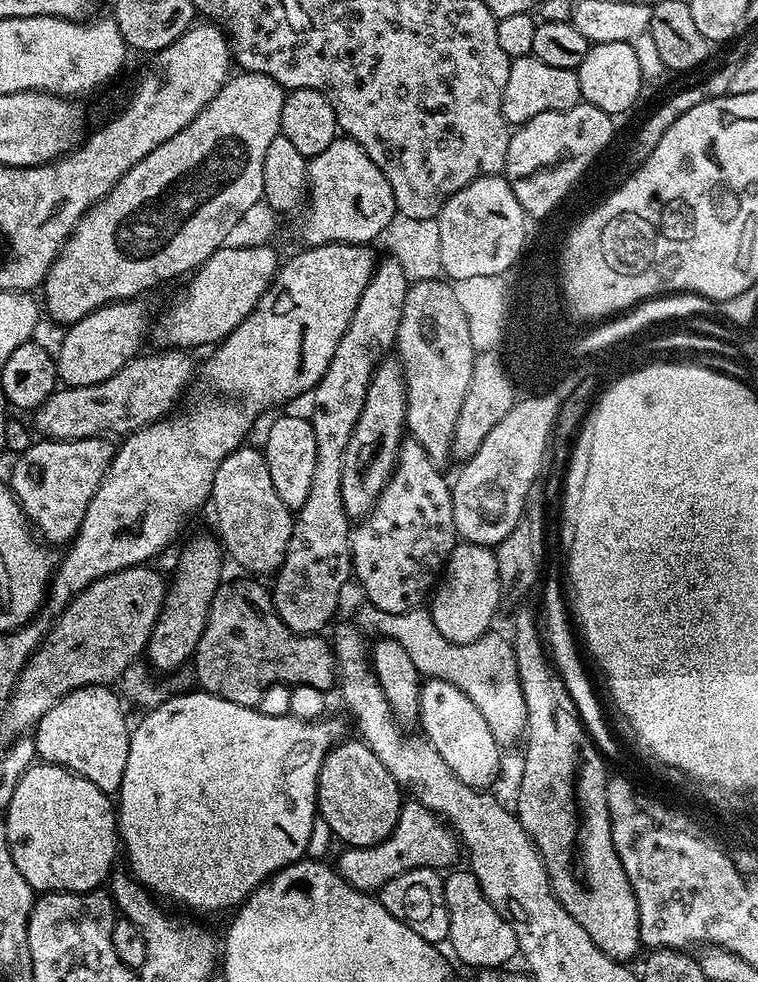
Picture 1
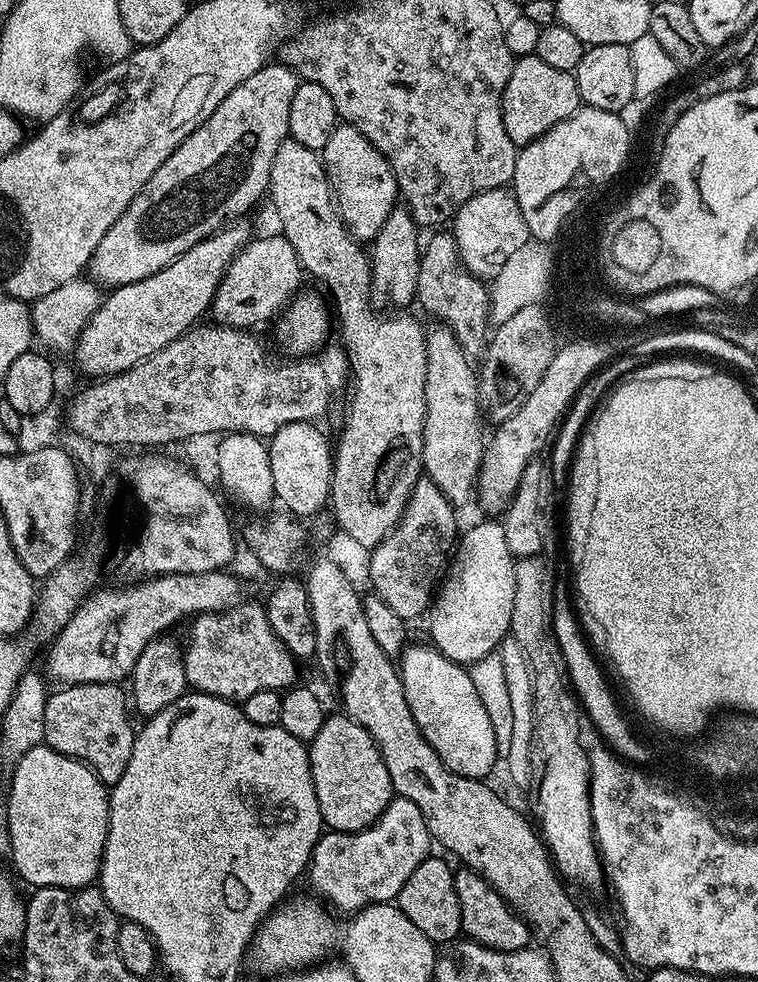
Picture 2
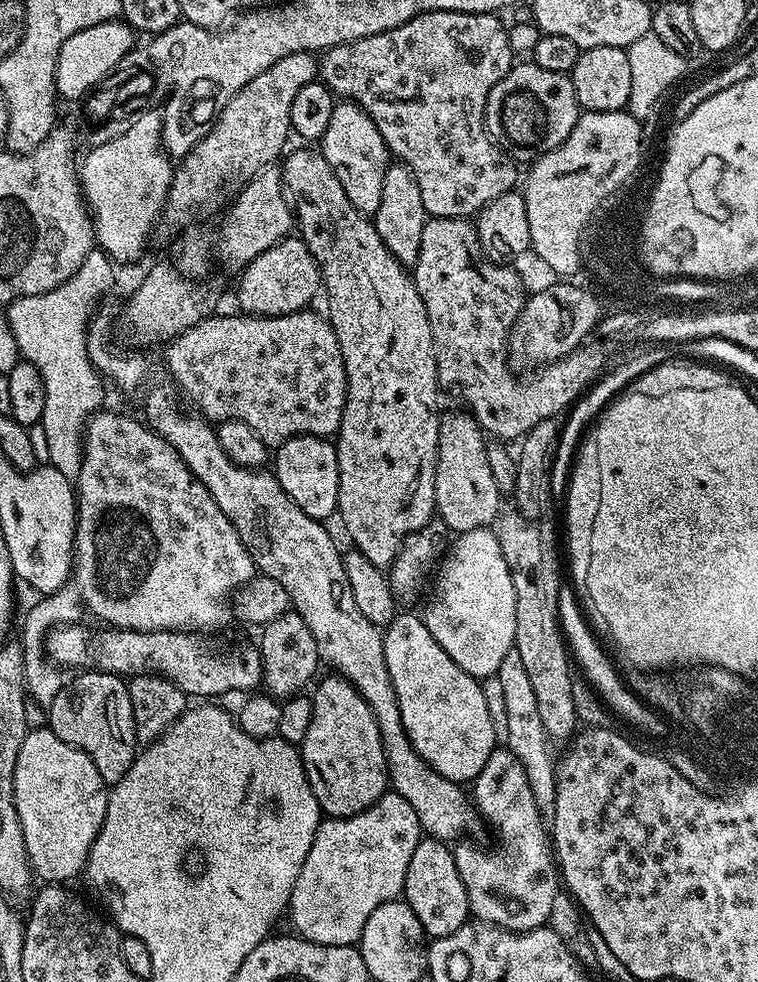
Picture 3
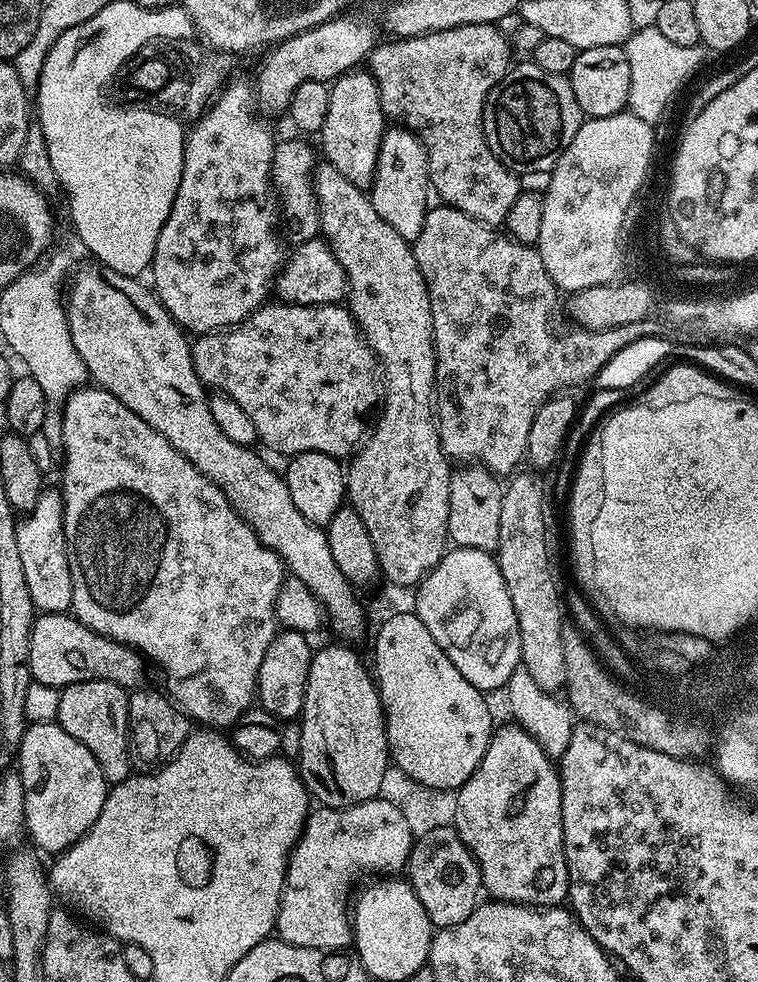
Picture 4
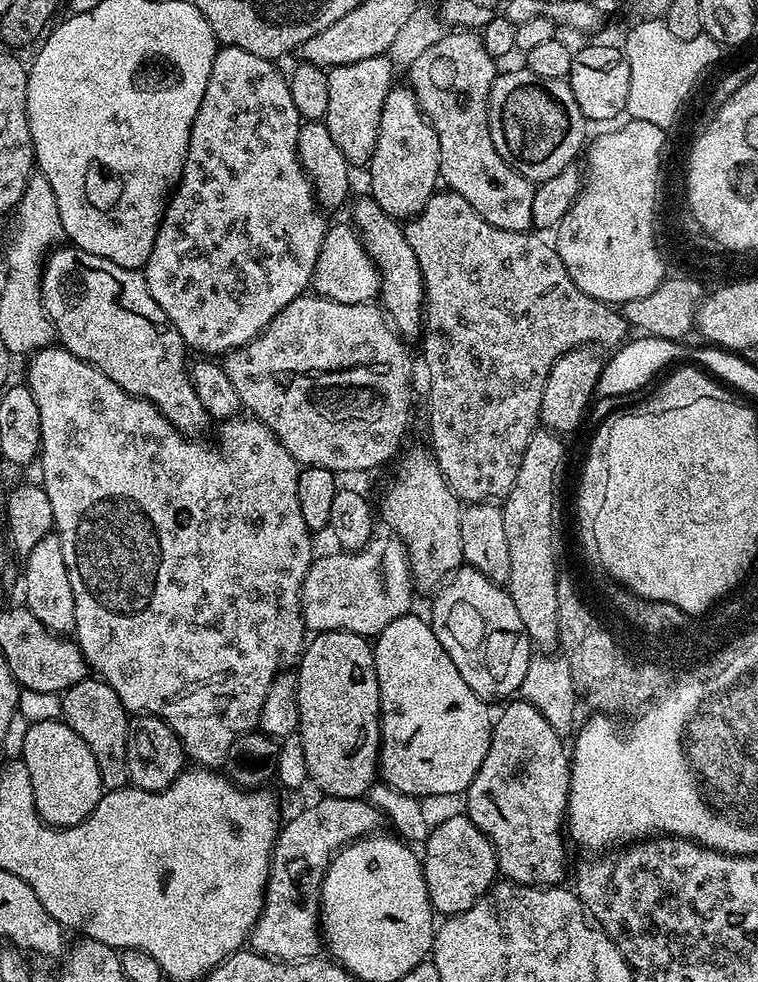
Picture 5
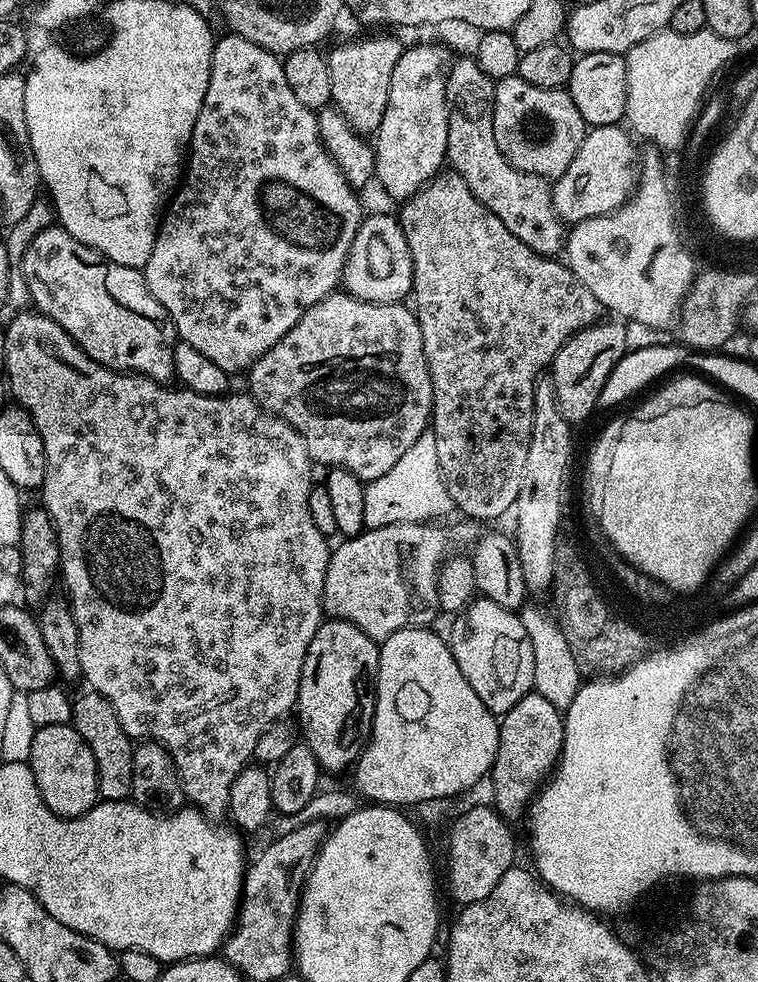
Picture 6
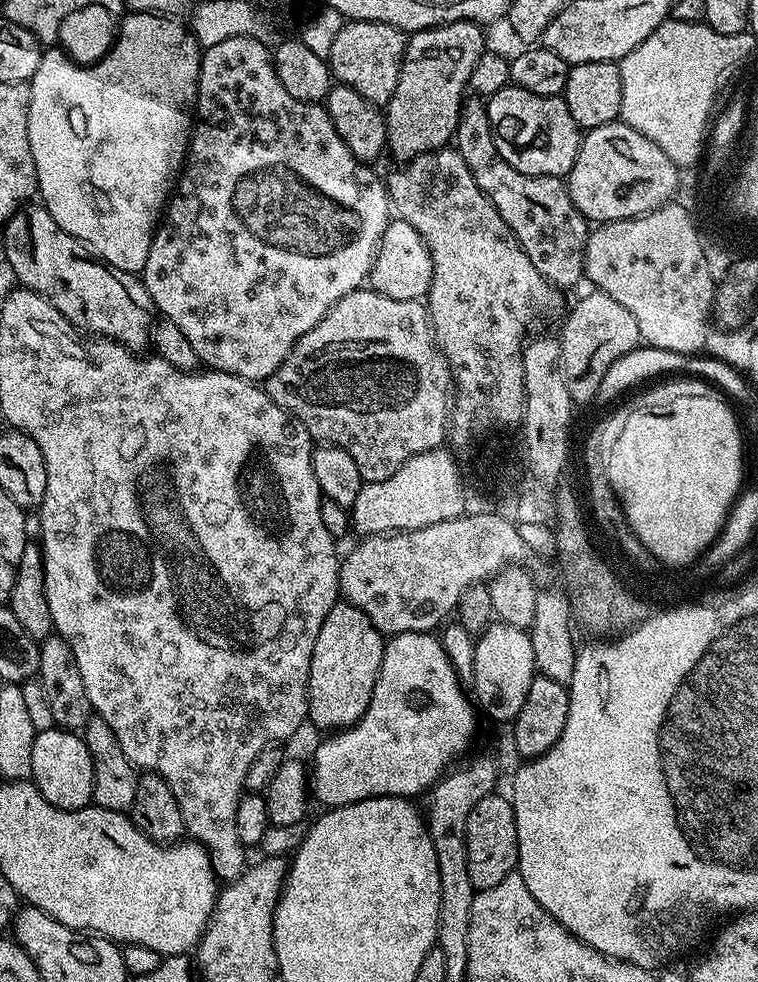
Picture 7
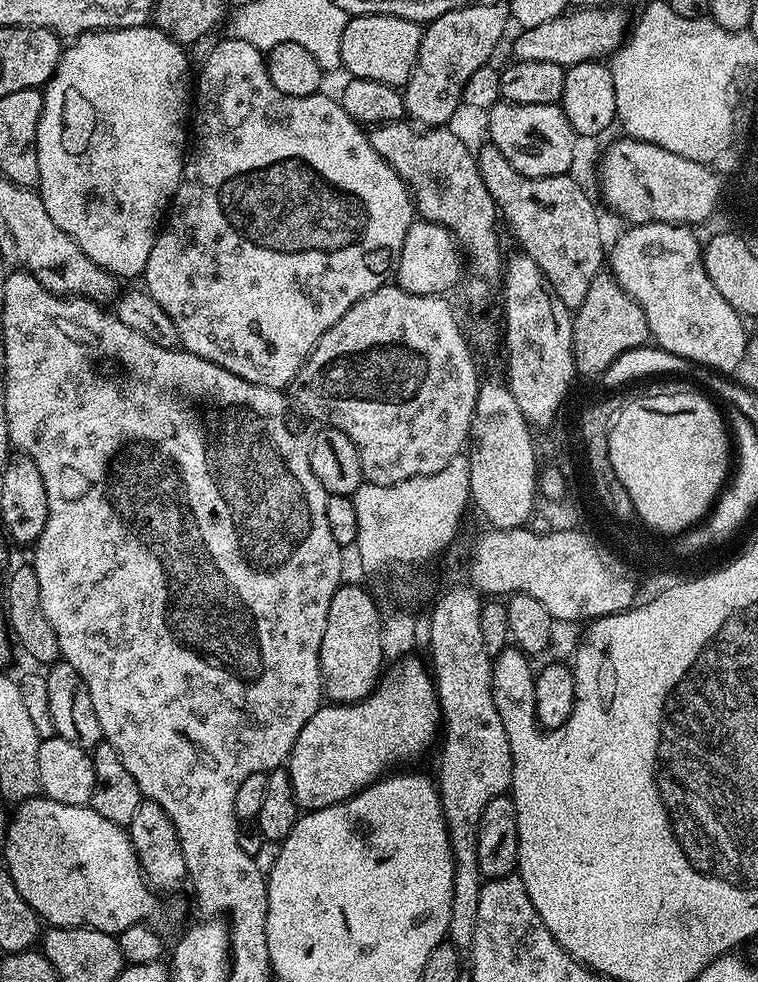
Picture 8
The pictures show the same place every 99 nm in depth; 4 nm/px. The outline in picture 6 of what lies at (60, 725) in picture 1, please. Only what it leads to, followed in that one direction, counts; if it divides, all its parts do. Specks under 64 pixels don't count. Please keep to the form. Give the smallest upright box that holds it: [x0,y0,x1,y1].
[71,690,134,800]

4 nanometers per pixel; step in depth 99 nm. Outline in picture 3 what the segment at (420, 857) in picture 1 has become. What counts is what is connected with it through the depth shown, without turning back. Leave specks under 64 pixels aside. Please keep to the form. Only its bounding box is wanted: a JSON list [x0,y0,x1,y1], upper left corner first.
[286,790,421,946]

